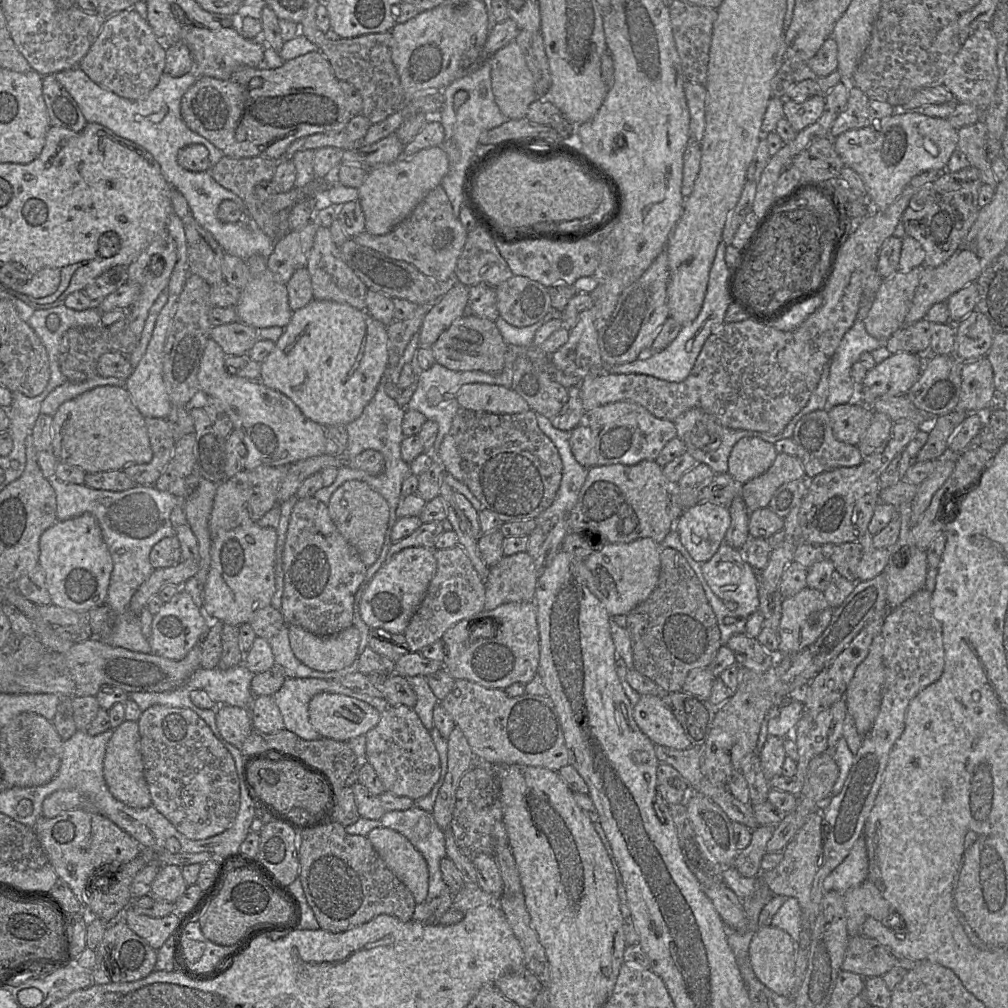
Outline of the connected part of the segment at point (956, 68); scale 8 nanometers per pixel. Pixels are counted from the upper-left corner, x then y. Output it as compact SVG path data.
M982 26L964 42L948 67L942 85L953 94L958 103L974 105L985 112L992 102L999 79L997 40L990 26Z

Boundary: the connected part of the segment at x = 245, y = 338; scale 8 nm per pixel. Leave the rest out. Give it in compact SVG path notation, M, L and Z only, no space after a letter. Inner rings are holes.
M239 320L213 326L210 338L217 342L227 357L247 354L258 340L256 328Z

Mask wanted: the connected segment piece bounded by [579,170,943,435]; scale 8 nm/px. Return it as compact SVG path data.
M930 170L914 176L900 195L885 210L872 210L857 226L841 247L835 269L825 289L822 305L800 326L792 331L780 331L770 325L751 319L724 323L706 340L689 376L682 382L668 382L645 374L622 374L604 372L587 377L579 384L581 400L586 413L618 401L630 401L646 408L655 417L674 421L693 408L700 408L715 416L731 429L752 430L769 435L780 434L791 419L808 403L816 389L824 366L831 360L845 333L857 319L862 302L862 284L865 274L877 268L883 243L894 234L910 199L927 183L935 181L943 171Z

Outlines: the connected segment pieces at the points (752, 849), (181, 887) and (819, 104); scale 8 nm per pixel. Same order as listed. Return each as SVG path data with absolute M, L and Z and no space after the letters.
M759 826L752 830L750 844L744 850L738 852L733 865L737 871L747 878L757 878L761 871L761 860L766 851L768 841L774 832L772 826Z
M163 865L151 884L150 896L163 902L174 903L186 889L181 867Z
M815 95L802 103L784 99L784 118L796 132L814 124L824 111L825 95Z

